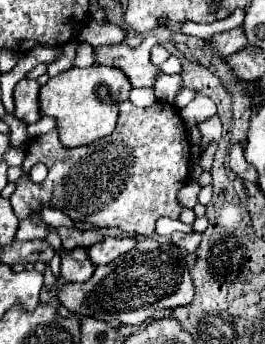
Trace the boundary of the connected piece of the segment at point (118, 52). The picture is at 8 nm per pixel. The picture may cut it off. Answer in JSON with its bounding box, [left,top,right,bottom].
[95,37,159,87]

